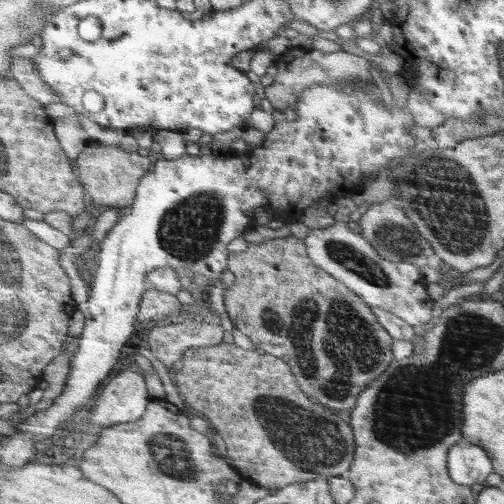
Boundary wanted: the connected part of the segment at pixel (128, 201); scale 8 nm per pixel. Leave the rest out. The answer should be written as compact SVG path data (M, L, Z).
M102 142L98 146L86 148L80 155L78 166L92 206L98 210L117 206L129 209L137 199L137 190L142 179L153 171L155 160L153 156L142 156L138 151L128 152L120 146Z

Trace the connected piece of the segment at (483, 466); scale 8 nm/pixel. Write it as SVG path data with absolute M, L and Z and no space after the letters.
M462 436L462 439L449 448L447 469L456 484L472 486L485 483L488 474L493 472L493 463L481 446L468 442Z

